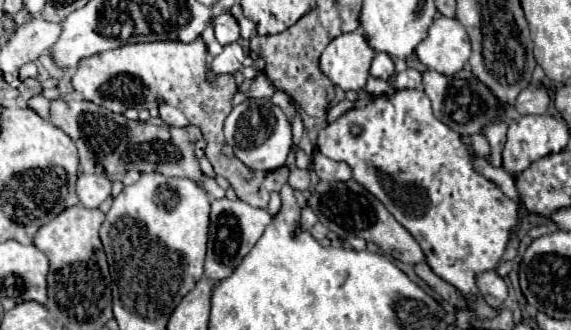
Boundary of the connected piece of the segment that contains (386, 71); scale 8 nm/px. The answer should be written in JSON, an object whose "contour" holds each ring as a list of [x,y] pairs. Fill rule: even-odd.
{"contour":[[[375,53],[373,63],[371,63],[371,77],[389,81],[393,75],[395,75],[395,69],[393,69],[391,57],[387,53]]]}

